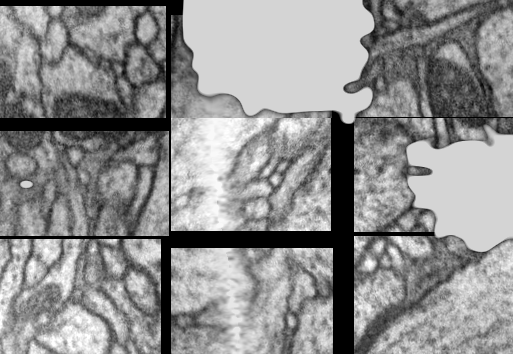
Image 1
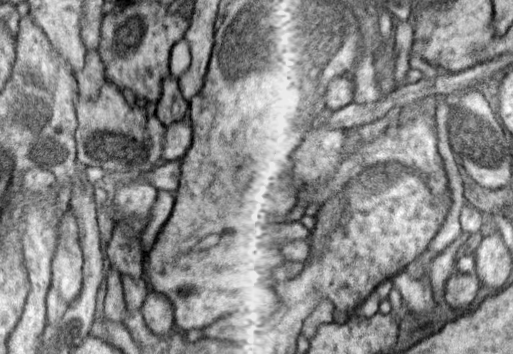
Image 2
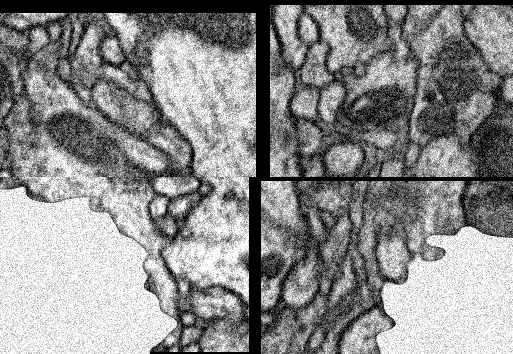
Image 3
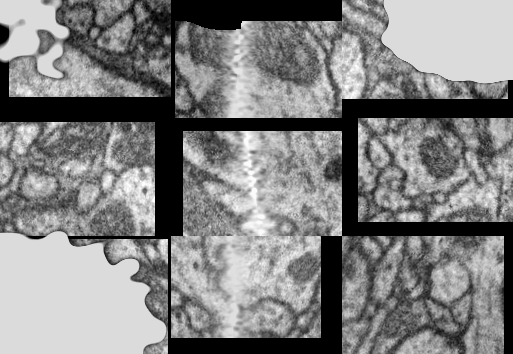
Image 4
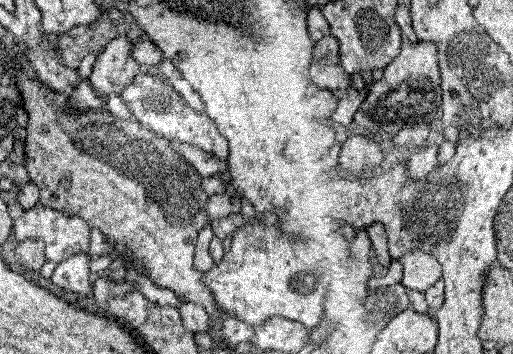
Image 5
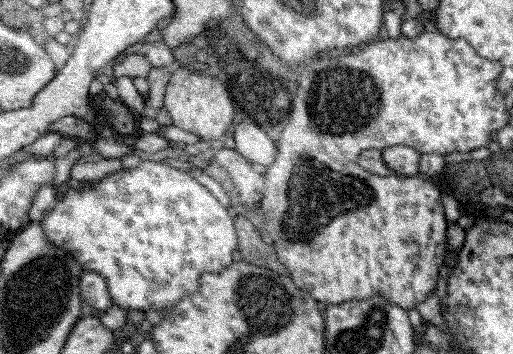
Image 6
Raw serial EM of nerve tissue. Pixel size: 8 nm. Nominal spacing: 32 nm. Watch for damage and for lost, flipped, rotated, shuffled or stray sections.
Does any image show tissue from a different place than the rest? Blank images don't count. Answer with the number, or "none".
6

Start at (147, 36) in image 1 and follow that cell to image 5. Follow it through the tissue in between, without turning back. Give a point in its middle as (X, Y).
(318, 26)

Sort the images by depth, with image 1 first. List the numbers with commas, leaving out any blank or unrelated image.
1, 2, 3, 4, 5

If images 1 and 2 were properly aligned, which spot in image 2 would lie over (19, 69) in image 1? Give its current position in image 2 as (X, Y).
(57, 106)

